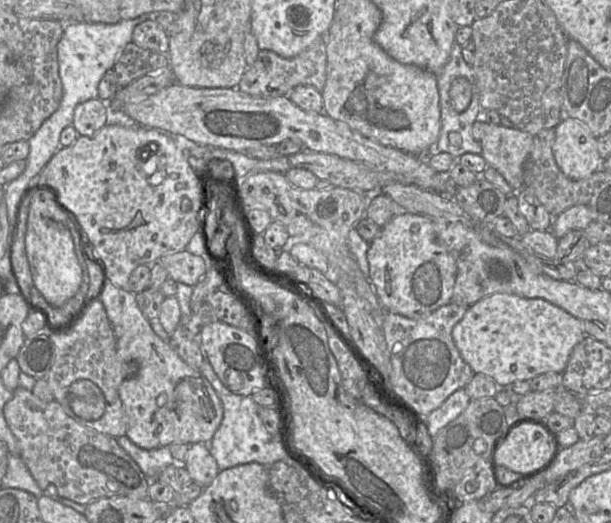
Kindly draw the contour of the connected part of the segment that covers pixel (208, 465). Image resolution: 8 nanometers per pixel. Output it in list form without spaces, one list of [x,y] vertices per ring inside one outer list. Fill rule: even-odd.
[[[194,443],[189,446],[183,464],[191,480],[207,487],[219,473],[215,458],[207,443]]]

